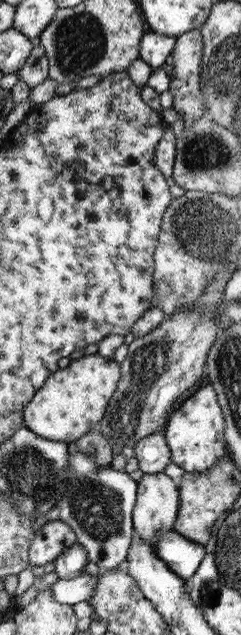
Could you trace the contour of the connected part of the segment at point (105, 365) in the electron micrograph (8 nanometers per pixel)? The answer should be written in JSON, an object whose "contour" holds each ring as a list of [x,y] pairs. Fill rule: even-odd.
{"contour":[[[98,353],[75,356],[67,367],[56,370],[50,377],[52,381],[36,392],[27,407],[22,409],[23,425],[32,433],[40,433],[40,437],[72,445],[106,415],[107,405],[119,387],[121,376],[119,362],[112,358]]]}

